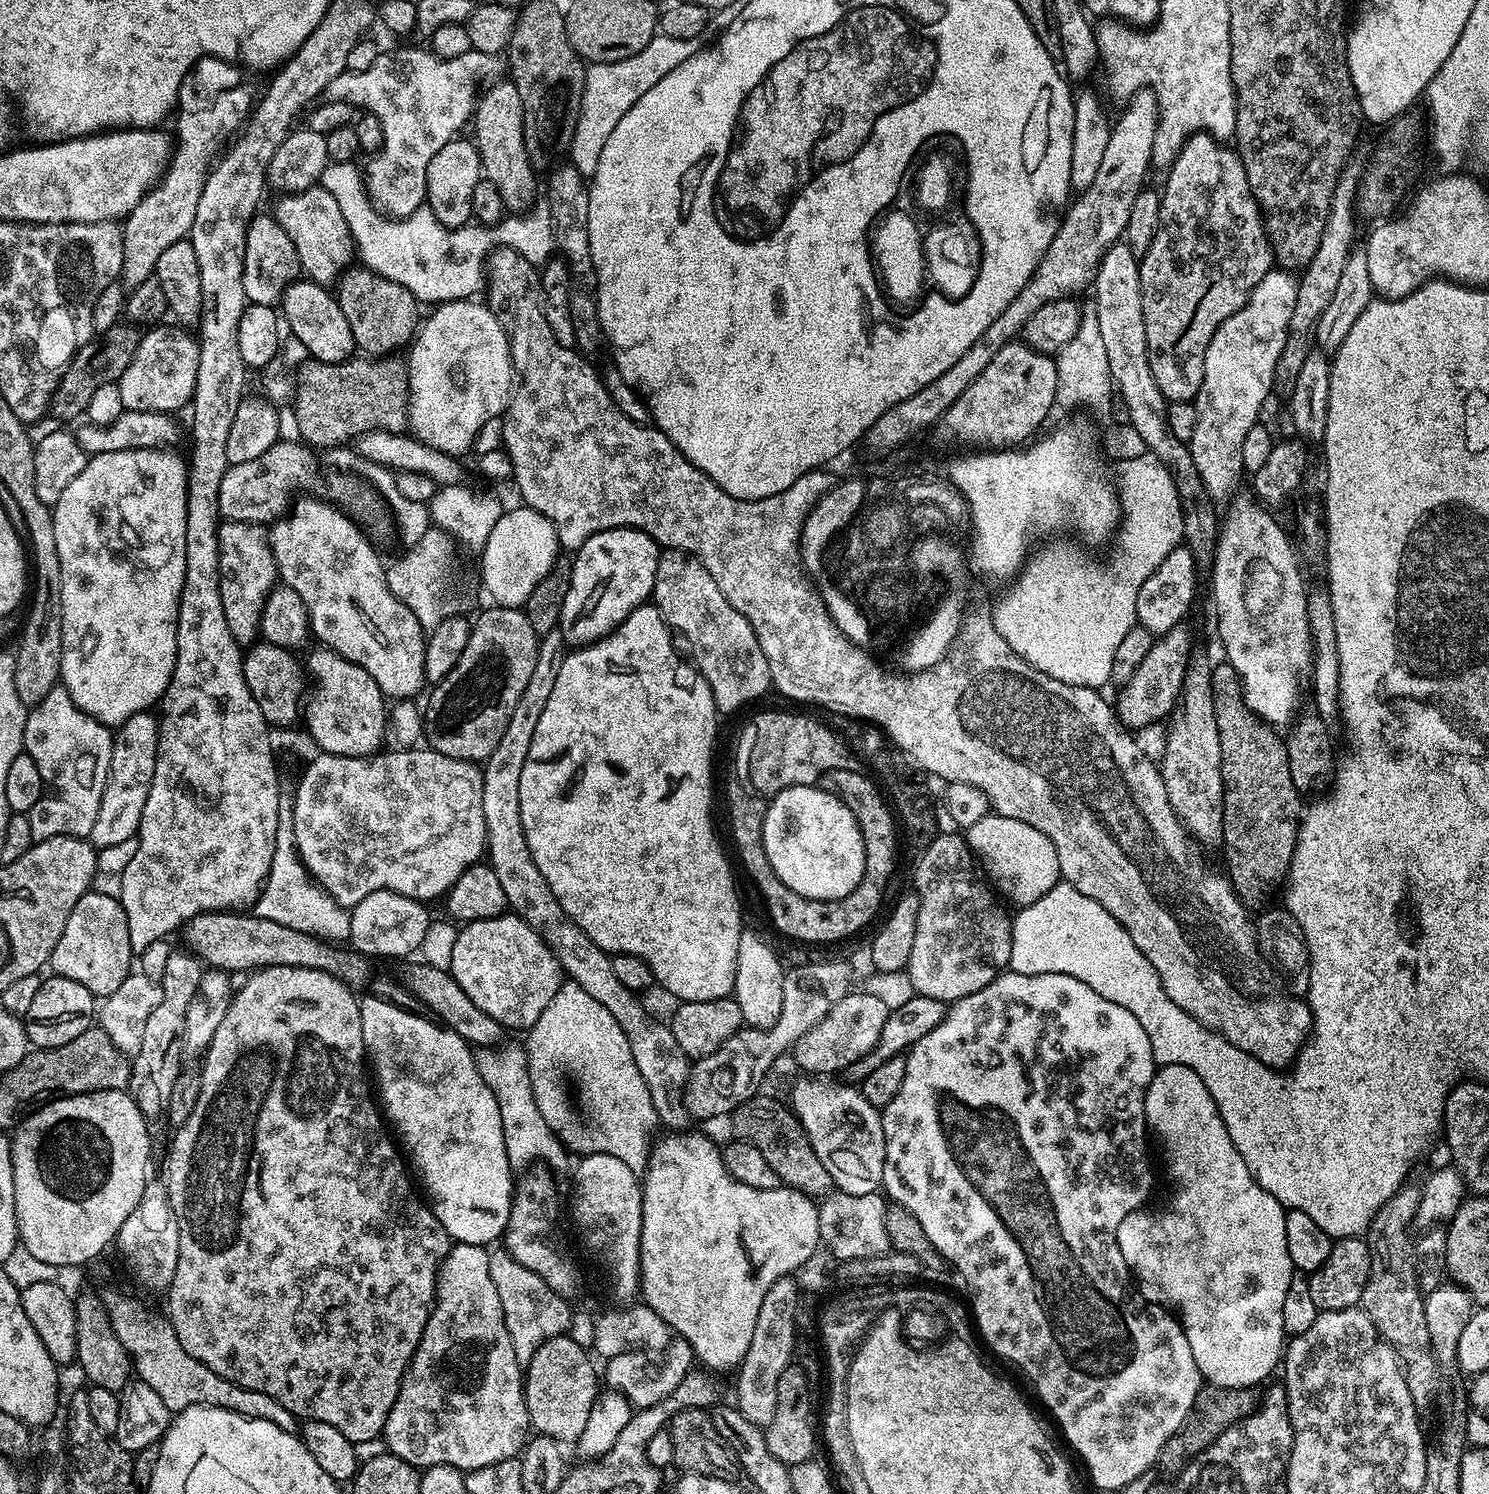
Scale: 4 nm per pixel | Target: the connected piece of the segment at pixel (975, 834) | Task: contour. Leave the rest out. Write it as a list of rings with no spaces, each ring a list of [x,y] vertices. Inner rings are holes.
[[[990,812],[965,831],[968,847],[976,856],[993,887],[1017,907],[1032,905],[1061,879],[1060,863],[1048,835],[1035,830],[1029,823]]]

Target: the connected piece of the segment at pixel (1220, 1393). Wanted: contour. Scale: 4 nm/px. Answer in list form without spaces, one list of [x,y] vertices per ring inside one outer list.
[[[1205,1383],[1198,1390],[1198,1398],[1194,1398],[1194,1406],[1190,1406],[1190,1414],[1186,1414],[1182,1426],[1172,1435],[1170,1442],[1162,1446],[1158,1468],[1178,1474],[1202,1449],[1209,1448],[1224,1429],[1238,1423],[1243,1416],[1249,1416],[1257,1407],[1257,1397],[1252,1397],[1247,1388],[1217,1388],[1214,1384]]]

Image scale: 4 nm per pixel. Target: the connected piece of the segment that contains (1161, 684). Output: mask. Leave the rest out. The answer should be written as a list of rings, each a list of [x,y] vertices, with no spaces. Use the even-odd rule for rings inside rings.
[[[1187,623],[1174,626],[1153,643],[1133,676],[1119,689],[1120,697],[1114,700],[1114,711],[1120,723],[1129,730],[1148,728],[1155,720],[1163,721],[1171,713],[1180,697],[1182,682],[1186,678],[1188,661],[1194,651],[1192,632]]]

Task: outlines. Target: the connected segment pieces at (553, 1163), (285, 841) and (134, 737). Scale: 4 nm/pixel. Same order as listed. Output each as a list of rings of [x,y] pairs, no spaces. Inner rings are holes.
[[[501,1043],[495,1048],[475,1049],[474,1055],[478,1074],[482,1074],[482,1082],[490,1086],[494,1098],[498,1098],[498,1114],[502,1114],[502,1134],[506,1142],[506,1158],[514,1170],[527,1170],[533,1166],[547,1166],[557,1170],[570,1159],[560,1139],[546,1126],[546,1118],[538,1111],[538,1102],[534,1102],[534,1086],[530,1086],[530,1070],[528,1069],[528,1053],[523,1047],[516,1044]]]
[[[281,787],[278,802],[278,829],[275,830],[274,859],[271,862],[267,882],[253,904],[253,915],[267,918],[270,922],[287,926],[292,930],[298,930],[299,933],[310,934],[325,942],[345,943],[351,934],[351,913],[347,909],[343,909],[335,899],[312,880],[305,870],[300,855],[297,854],[297,842],[294,837],[294,796],[295,789],[293,787]],[[290,868],[294,868],[296,872],[296,884],[292,886],[288,883]]]
[[[151,711],[139,712],[115,729],[106,790],[102,790],[102,806],[98,806],[98,819],[90,837],[92,847],[97,850],[118,846],[118,842],[126,842],[139,833],[160,745],[160,722],[152,715]]]

